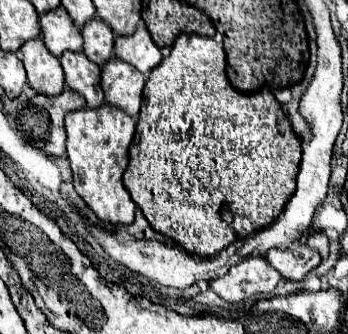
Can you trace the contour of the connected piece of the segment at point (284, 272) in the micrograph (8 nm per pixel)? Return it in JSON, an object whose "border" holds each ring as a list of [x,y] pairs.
{"border":[[[300,245],[296,249],[296,255],[288,249],[280,251],[280,249],[270,249],[264,259],[270,263],[272,269],[276,269],[282,279],[288,279],[288,281],[300,281],[304,279],[304,275],[308,271],[312,271],[314,267],[320,265],[320,255],[312,249],[308,249],[306,245]]]}

